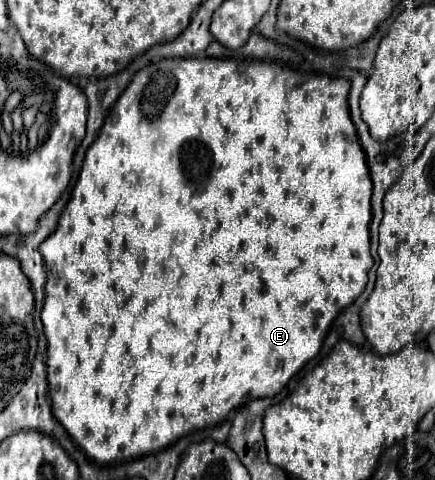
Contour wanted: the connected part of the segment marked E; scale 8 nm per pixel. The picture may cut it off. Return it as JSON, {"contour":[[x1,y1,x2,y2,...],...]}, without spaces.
{"contour":[[191,57,191,59,161,59,145,69,137,71,133,81,127,85,127,89,121,93,119,101,113,105,111,113,107,115,107,121,103,123,97,139,93,145,87,149,81,173,77,177,77,183,73,187,71,199,59,219,59,225,51,237,47,237,41,245,41,255,45,261,47,269,47,285,45,285,45,305,41,311,43,327,45,327,45,337,47,337,47,381,49,381,49,397,51,397,51,407,53,415,57,421,65,427,65,431,71,435,71,439,83,447,83,451,99,463,109,463,109,461,131,461,149,453,155,453,169,443,181,439,193,429,203,429,207,425,221,423,229,411,241,407,243,403,251,399,261,399,261,397,275,397,281,393,281,389,303,369,307,361,311,361,323,339,325,333,331,325,331,321,337,317,337,313,351,305,353,299,357,299,367,283,367,273,373,265,373,257,369,253,369,221,371,221,371,177,365,161,365,153,359,147,357,131,349,115,349,105,347,105,347,93,349,93,349,79,343,77,306,76,281,61,275,59,217,59,217,57]]}

